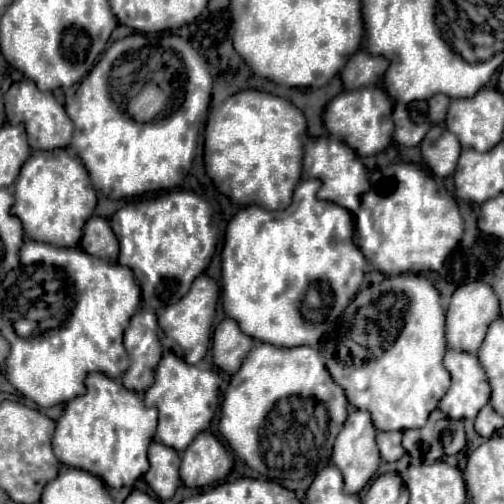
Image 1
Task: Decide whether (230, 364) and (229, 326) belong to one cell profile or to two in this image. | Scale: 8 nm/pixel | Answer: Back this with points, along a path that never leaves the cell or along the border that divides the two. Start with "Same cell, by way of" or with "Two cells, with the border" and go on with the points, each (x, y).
Same cell, by way of (221, 358)

